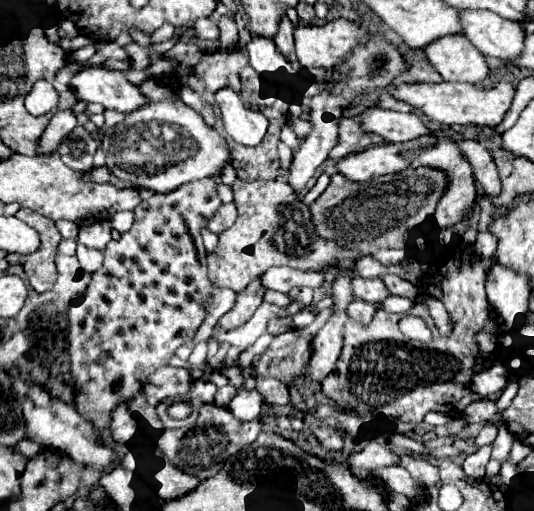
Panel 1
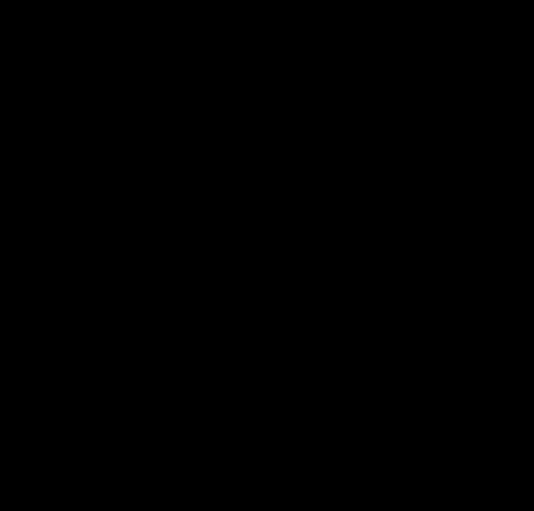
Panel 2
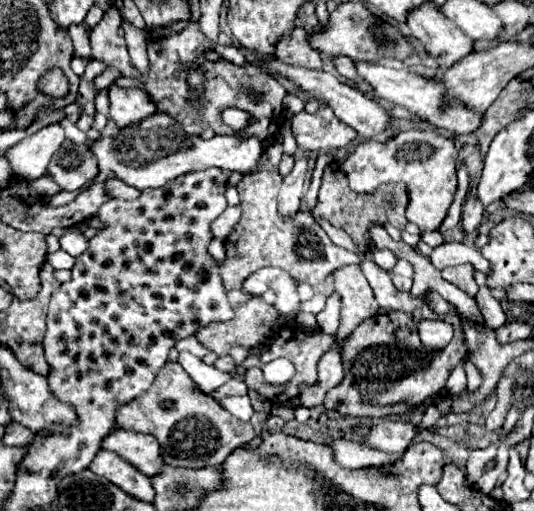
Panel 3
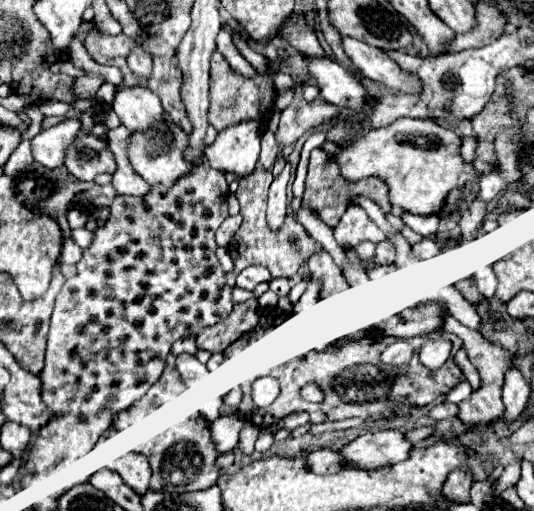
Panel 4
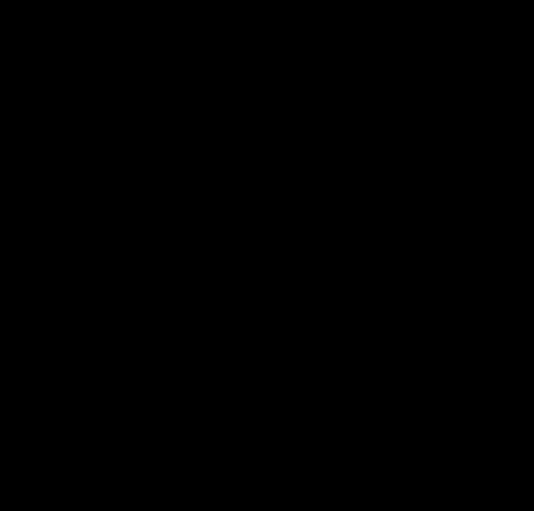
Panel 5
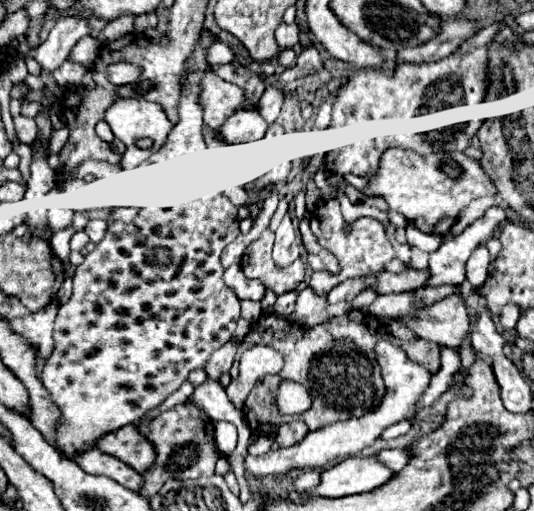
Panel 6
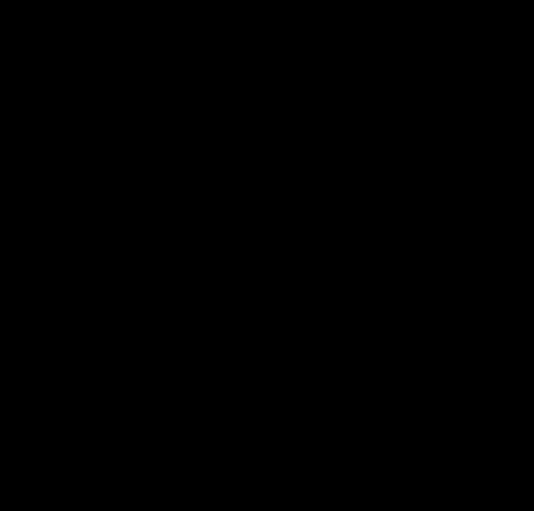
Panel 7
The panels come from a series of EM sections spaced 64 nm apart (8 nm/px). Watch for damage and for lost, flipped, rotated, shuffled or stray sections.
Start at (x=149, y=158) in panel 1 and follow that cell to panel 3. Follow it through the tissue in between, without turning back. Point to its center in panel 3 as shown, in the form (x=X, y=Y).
(x=150, y=155)

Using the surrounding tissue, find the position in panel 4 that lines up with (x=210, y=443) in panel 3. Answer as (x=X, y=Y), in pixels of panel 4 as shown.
(x=200, y=470)

